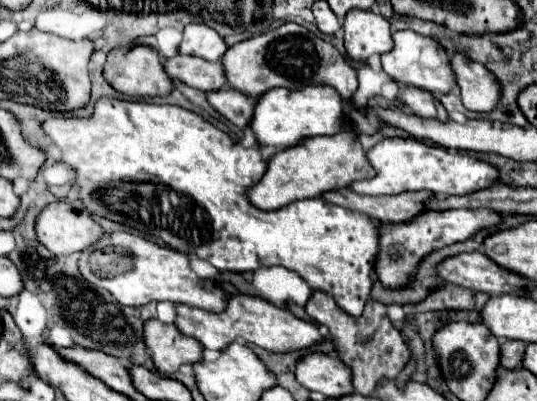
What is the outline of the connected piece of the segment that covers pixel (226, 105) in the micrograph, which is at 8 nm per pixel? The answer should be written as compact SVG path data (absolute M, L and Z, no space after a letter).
M222 88L216 92L208 94L208 102L222 114L226 116L234 126L238 128L246 128L252 122L252 114L254 114L254 106L256 106L256 98L250 98L246 94L242 94L240 90L234 88Z

